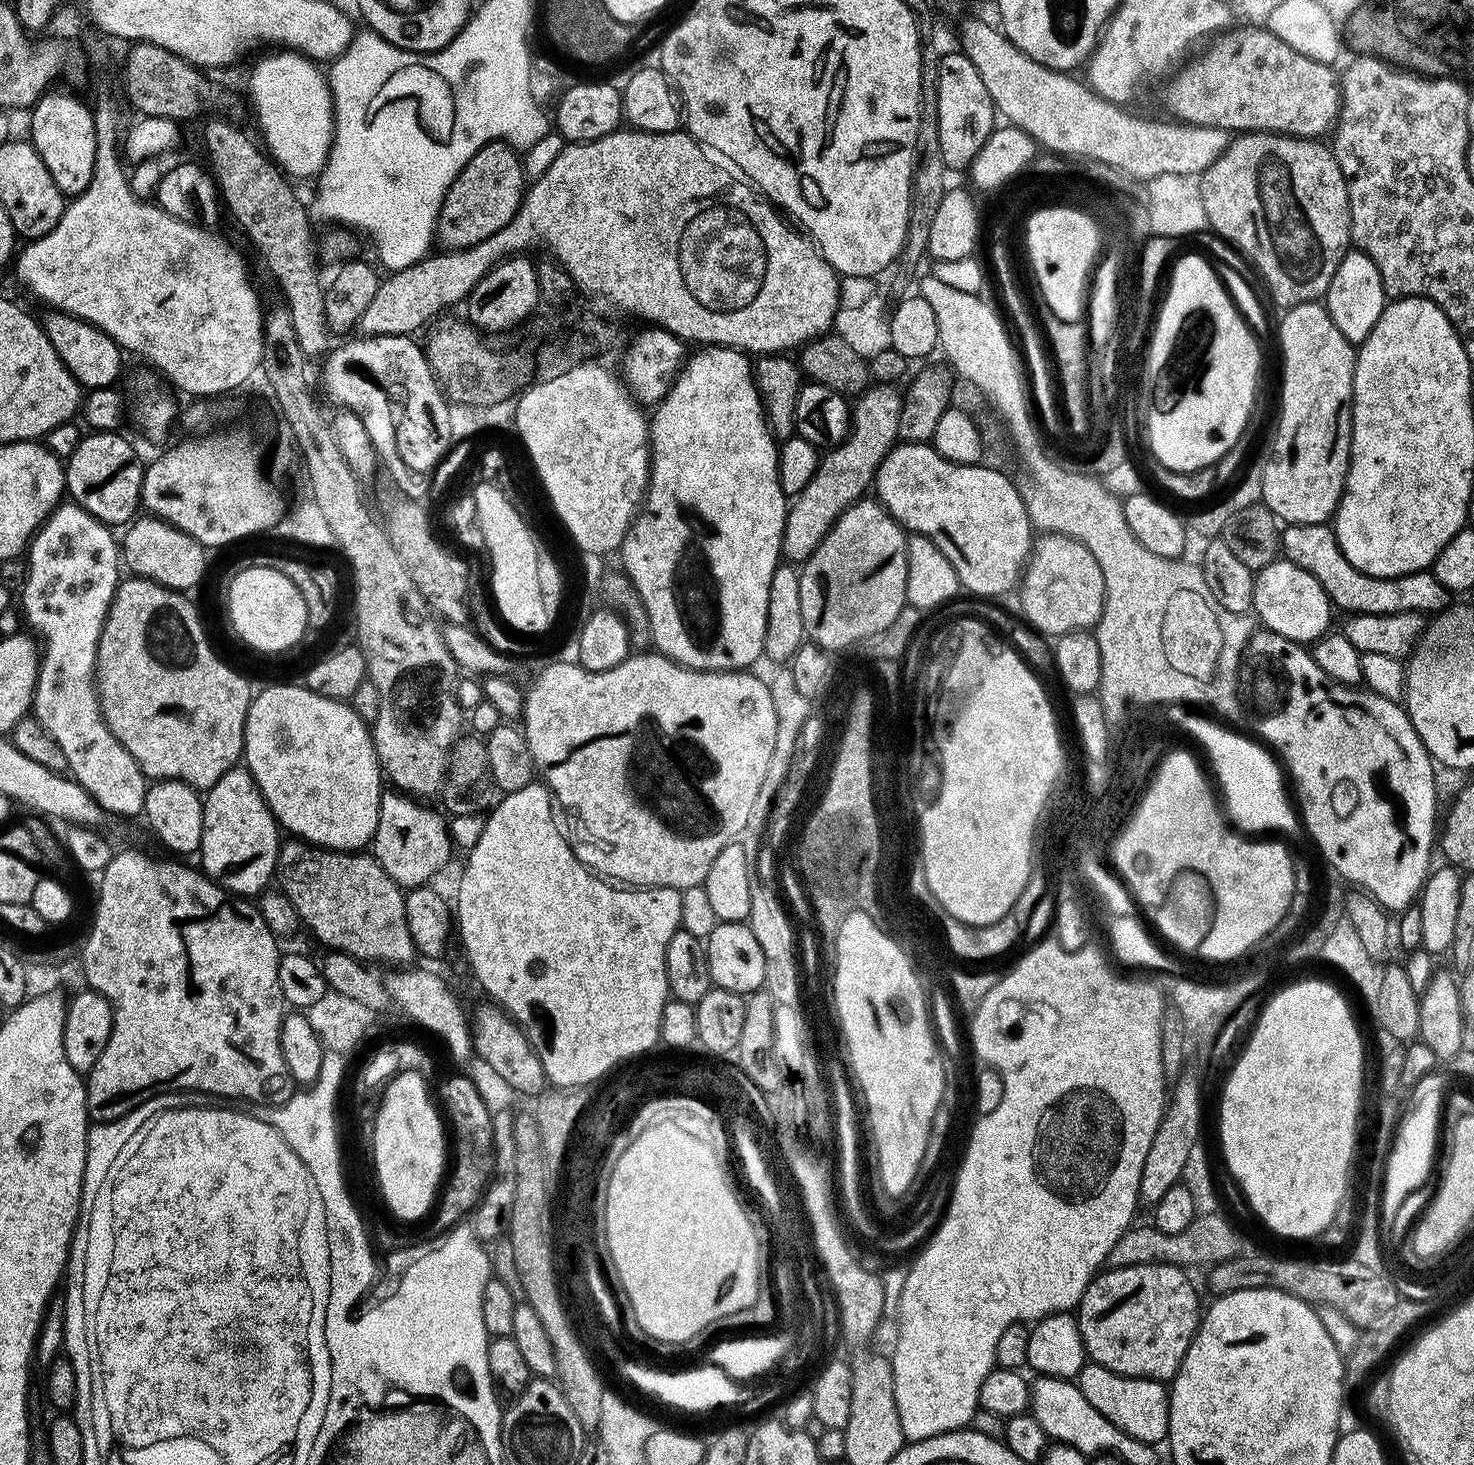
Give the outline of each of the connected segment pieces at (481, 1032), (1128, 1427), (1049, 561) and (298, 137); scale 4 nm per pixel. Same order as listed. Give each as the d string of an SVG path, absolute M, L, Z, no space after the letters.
M491 1006L492 1008L480 1008L476 1012L476 1025L471 1025L470 1031L472 1034L472 1046L477 1057L480 1056L485 1060L483 1063L487 1065L489 1069L495 1075L500 1076L512 1087L513 1093L520 1094L525 1092L526 1095L535 1097L537 1094L543 1093L546 1088L546 1077L544 1074L544 1068L540 1065L539 1055L528 1045L528 1040L524 1037L521 1028L517 1023L514 1023L499 1007Z
M1088 1362L1080 1369L1078 1387L1086 1402L1090 1402L1090 1406L1094 1406L1098 1414L1114 1422L1114 1426L1118 1426L1118 1430L1122 1430L1130 1438L1153 1446L1159 1445L1159 1440L1160 1443L1167 1441L1170 1392L1161 1381L1145 1380L1138 1376L1120 1376L1100 1364Z
M1044 534L1035 541L1019 592L1027 623L1048 638L1063 636L1065 632L1091 629L1100 620L1104 609L1102 570L1098 562L1094 562L1094 554L1090 554L1084 544L1070 536Z
M276 50L273 56L264 56L252 68L252 77L248 80L248 96L252 99L252 108L256 111L256 124L260 127L260 132L264 135L263 147L266 149L267 155L275 161L275 164L289 178L304 180L307 176L311 178L319 177L324 170L324 164L328 161L328 155L332 149L332 131L336 125L336 118L332 115L332 90L328 87L328 81L323 71L319 72L317 65L309 60L307 56L301 56L300 53L291 50Z

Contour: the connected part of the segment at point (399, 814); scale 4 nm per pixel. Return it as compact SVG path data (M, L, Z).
M384 790L380 794L378 826L372 835L370 852L382 870L386 870L386 874L390 874L390 878L394 878L394 882L405 890L427 885L431 881L428 879L438 875L452 856L449 821L439 811L436 813L424 804L427 803L399 790Z

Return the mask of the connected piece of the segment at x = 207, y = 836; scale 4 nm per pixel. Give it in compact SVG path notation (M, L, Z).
M237 766L226 770L214 786L207 789L203 797L204 813L202 814L202 842L198 859L199 867L205 876L208 876L221 888L233 896L243 896L245 898L256 898L273 883L276 876L276 863L280 857L280 846L282 843L282 832L268 809L268 804L264 801L264 796L260 792L260 787L256 785L256 779L247 767Z

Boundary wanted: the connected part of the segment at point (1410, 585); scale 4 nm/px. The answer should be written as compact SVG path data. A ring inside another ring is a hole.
M1331 523L1287 525L1280 533L1280 546L1283 559L1314 574L1314 578L1318 578L1318 582L1326 590L1328 599L1337 609L1342 608L1346 614L1439 614L1449 607L1450 594L1431 571L1411 572L1409 576L1378 578L1350 566L1336 542L1336 533Z

